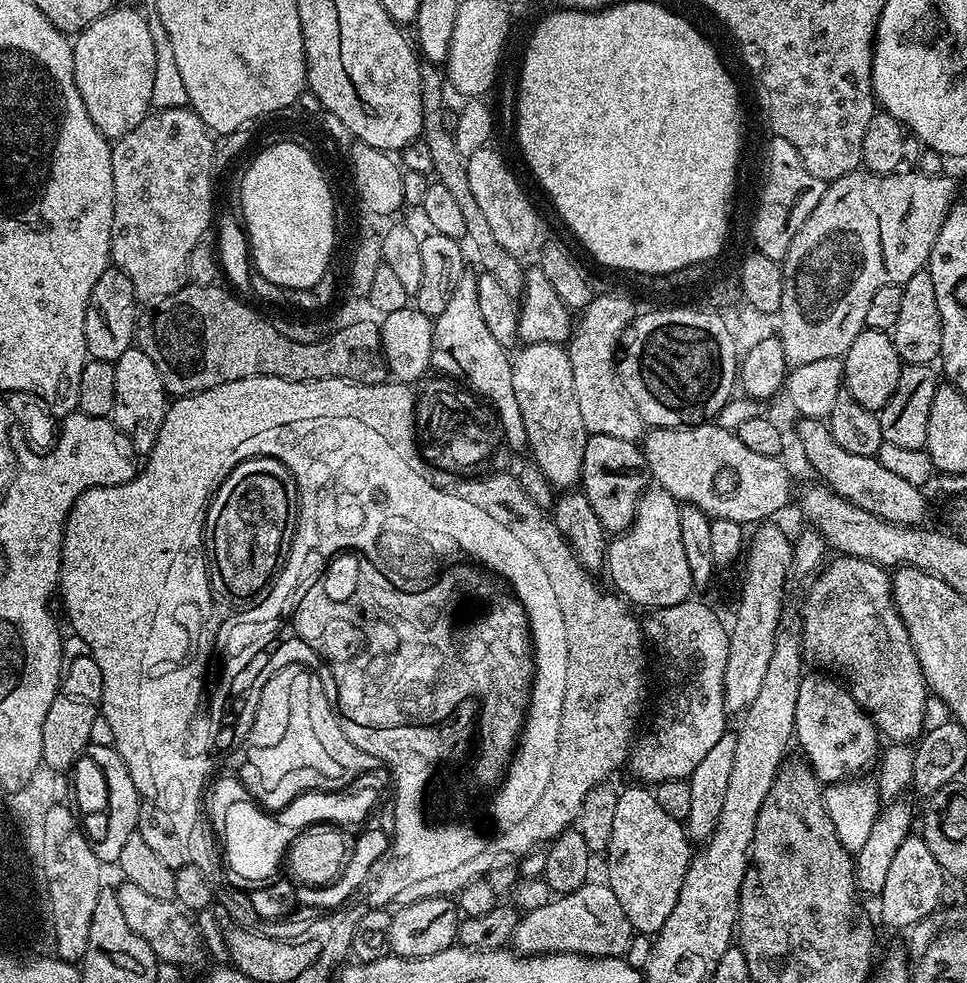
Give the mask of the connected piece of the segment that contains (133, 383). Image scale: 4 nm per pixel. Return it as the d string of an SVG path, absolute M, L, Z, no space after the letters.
M139 346L128 348L126 354L122 354L122 358L114 363L114 410L110 419L132 439L137 453L147 454L152 451L152 443L156 441L170 403L158 374L158 366L150 362L150 358Z

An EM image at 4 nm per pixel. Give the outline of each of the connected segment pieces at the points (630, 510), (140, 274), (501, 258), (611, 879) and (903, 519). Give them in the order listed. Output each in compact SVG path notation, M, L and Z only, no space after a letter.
M591 434L586 442L586 454L582 468L582 491L598 514L605 533L619 534L628 531L634 522L640 505L640 497L649 487L650 473L644 453L637 442L626 442L622 438L610 438L606 434Z
M191 107L162 108L148 115L130 134L112 144L114 170L114 222L112 223L111 263L122 269L134 282L137 301L159 301L182 290L189 283L190 250L209 235L212 216L212 168L214 169L214 136Z
M428 61L420 63L420 93L422 94L423 130L422 142L430 150L430 158L433 175L437 183L444 185L446 190L457 200L461 208L461 215L465 218L466 238L471 241L478 254L478 260L487 275L498 280L505 287L506 292L513 298L519 297L524 290L525 267L521 266L521 259L498 243L493 231L481 211L469 185L468 172L464 157L457 148L457 142L453 131L444 126L444 88L446 92L446 80L441 69Z
M648 786L636 787L640 788L628 788L618 795L614 830L606 849L606 883L614 890L633 929L640 934L655 934L662 930L674 902L678 902L690 859L690 841L685 825L659 806L655 791Z
M801 419L800 444L804 447L804 456L808 464L817 472L819 479L833 492L846 498L862 510L870 510L878 518L895 524L920 526L928 516L928 500L923 496L921 485L905 482L901 476L886 470L876 456L850 454L842 450L838 442L828 433L828 425L823 419Z

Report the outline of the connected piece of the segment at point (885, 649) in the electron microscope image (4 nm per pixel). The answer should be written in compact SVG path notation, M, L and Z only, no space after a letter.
M840 554L835 558L837 560L829 559L823 565L804 596L804 609L798 623L804 655L811 663L813 660L816 664L832 664L834 671L845 672L848 675L847 687L860 707L872 717L881 737L893 744L909 745L924 728L924 711L930 689L922 674L918 654L914 654L910 634L896 613L889 573L882 565L857 556Z

